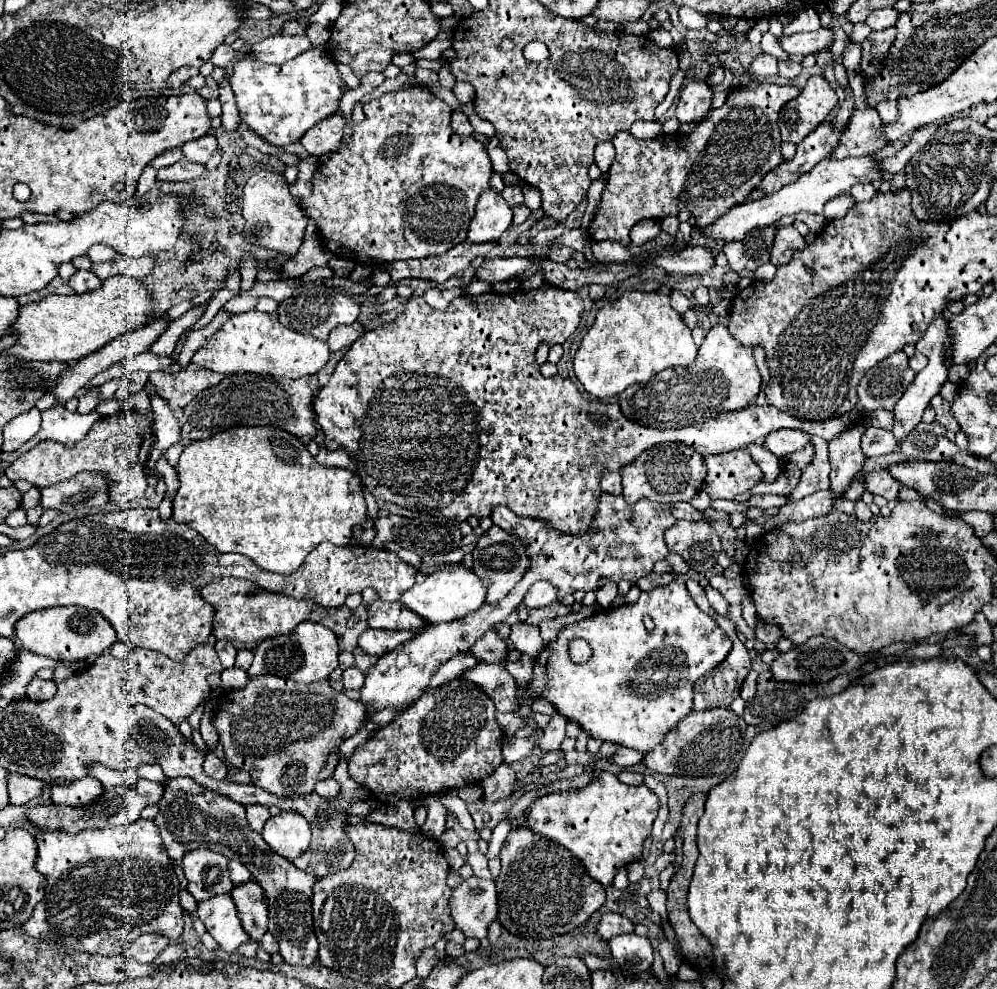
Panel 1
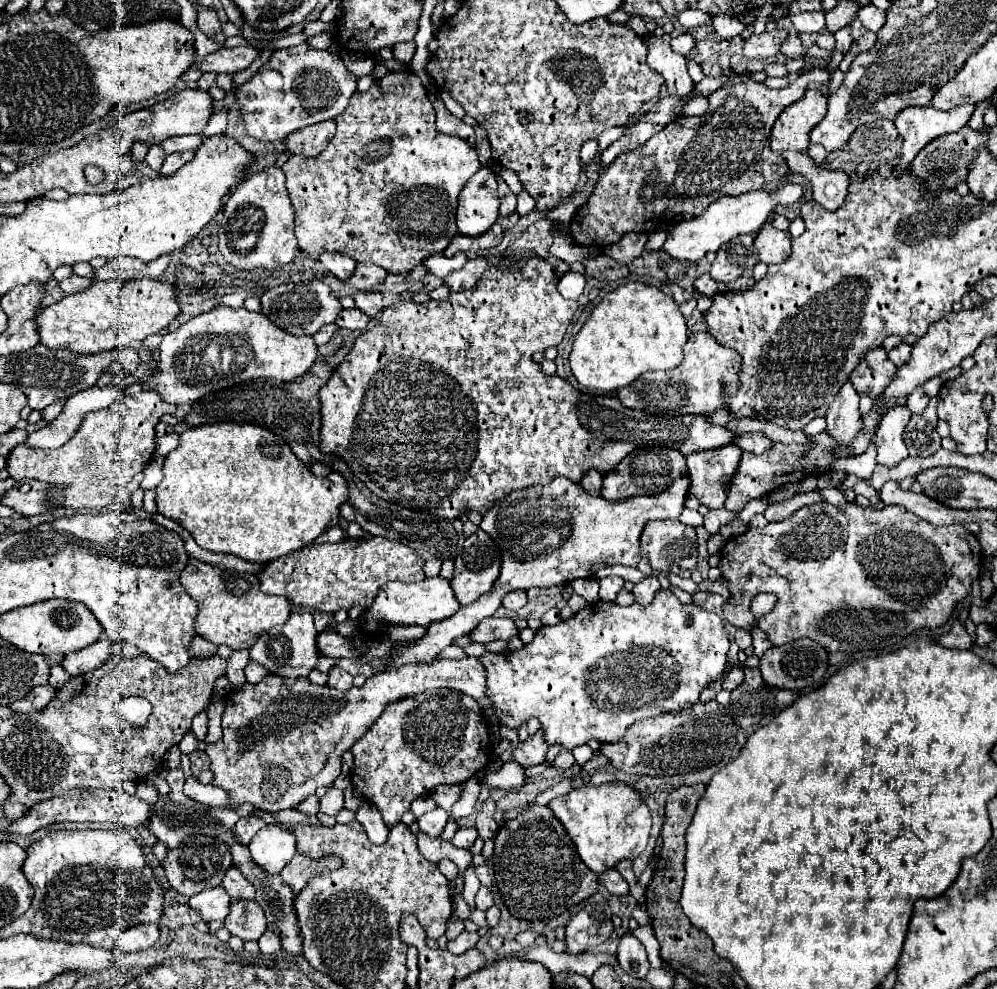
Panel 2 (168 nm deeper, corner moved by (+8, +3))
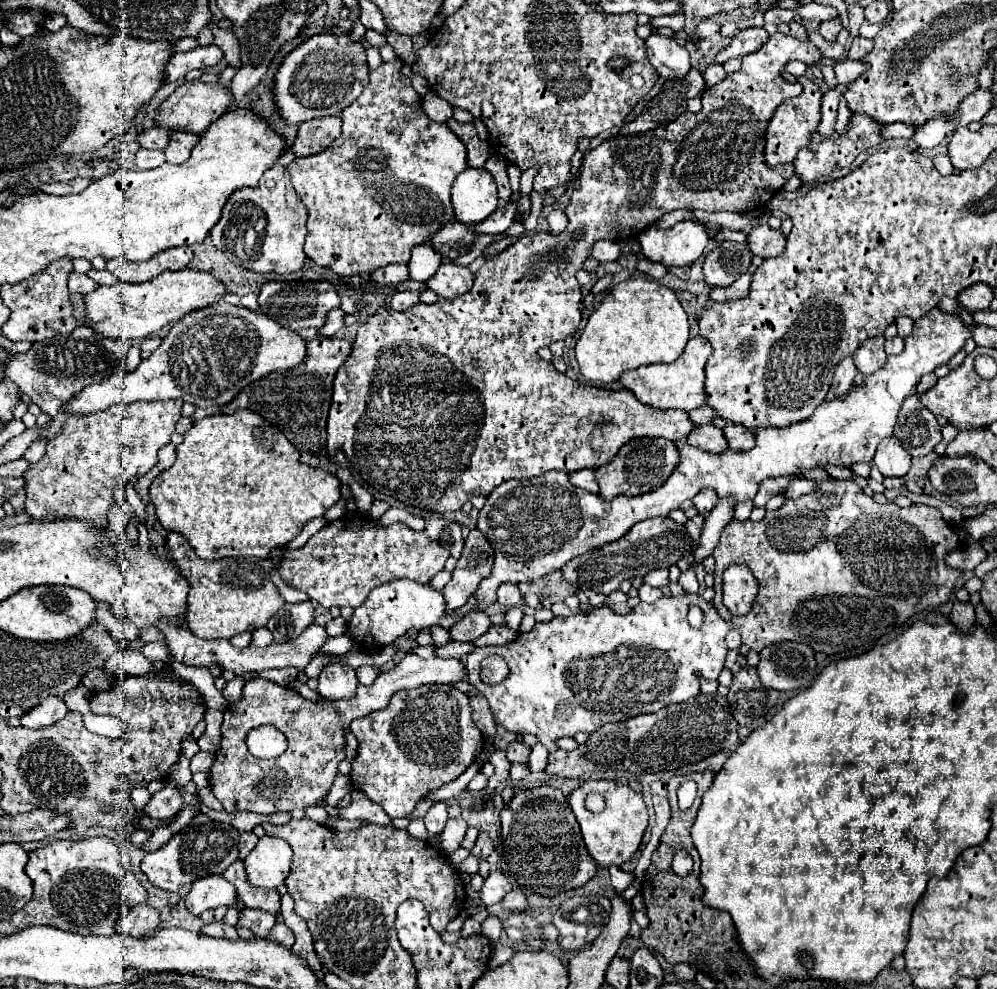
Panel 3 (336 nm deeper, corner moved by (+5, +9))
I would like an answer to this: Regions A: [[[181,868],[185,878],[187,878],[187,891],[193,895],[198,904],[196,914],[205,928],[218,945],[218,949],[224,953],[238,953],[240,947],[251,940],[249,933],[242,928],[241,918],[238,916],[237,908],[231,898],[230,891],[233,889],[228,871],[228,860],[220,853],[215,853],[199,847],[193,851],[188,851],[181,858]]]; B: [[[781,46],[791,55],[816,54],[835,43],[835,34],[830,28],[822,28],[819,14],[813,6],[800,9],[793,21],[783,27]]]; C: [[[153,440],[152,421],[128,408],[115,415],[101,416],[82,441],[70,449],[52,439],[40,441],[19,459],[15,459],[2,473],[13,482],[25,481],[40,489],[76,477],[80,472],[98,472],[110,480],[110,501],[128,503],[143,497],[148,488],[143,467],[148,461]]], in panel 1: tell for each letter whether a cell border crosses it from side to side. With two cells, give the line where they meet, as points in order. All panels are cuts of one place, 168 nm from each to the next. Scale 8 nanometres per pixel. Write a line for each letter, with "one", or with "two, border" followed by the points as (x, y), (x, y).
A: two, border (229, 893), (210, 896), (198, 904)
B: two, border (821, 28), (802, 31), (783, 35)
C: one

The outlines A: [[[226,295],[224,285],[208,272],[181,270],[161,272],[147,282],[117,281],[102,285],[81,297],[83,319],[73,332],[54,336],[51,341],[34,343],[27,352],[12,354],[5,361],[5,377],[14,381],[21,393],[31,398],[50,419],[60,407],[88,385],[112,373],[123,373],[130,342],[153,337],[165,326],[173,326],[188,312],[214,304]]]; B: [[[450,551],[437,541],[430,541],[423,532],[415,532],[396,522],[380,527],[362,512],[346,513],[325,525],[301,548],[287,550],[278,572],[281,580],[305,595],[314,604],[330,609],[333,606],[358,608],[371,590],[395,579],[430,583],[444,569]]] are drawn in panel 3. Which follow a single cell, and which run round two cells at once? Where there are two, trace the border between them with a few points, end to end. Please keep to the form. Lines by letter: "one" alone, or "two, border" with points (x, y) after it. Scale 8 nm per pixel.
A: two, border (79, 325), (86, 325), (96, 334), (102, 335), (105, 338), (127, 338), (130, 341)
B: one

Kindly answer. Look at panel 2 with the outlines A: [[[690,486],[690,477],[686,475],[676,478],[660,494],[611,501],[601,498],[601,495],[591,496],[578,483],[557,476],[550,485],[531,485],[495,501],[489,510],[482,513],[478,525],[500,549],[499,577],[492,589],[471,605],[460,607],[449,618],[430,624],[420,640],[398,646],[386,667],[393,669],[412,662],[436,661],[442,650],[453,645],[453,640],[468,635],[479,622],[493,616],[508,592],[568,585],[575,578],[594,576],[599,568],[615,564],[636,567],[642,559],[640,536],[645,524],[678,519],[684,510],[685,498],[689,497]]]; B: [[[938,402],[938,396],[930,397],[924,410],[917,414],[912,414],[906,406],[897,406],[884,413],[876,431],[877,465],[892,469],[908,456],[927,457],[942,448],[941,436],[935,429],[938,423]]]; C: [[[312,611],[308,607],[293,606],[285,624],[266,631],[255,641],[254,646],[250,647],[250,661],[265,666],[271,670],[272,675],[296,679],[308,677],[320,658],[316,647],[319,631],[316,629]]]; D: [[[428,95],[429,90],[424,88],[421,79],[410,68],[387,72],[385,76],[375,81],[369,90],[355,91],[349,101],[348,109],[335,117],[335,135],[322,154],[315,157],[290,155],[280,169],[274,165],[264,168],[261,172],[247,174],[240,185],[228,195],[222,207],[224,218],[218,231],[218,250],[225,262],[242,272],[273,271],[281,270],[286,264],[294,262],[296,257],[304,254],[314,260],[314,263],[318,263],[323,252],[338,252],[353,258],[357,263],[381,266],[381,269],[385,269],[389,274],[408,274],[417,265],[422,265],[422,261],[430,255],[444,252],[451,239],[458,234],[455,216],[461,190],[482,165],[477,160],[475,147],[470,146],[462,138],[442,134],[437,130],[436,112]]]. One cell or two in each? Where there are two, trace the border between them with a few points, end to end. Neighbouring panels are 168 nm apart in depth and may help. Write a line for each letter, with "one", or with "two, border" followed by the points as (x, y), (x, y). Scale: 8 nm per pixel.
A: one
B: two, border (911, 413), (902, 434), (902, 440), (906, 445), (908, 455)
C: one
D: two, border (280, 168), (284, 173), (285, 187), (294, 210), (293, 233), (301, 254)

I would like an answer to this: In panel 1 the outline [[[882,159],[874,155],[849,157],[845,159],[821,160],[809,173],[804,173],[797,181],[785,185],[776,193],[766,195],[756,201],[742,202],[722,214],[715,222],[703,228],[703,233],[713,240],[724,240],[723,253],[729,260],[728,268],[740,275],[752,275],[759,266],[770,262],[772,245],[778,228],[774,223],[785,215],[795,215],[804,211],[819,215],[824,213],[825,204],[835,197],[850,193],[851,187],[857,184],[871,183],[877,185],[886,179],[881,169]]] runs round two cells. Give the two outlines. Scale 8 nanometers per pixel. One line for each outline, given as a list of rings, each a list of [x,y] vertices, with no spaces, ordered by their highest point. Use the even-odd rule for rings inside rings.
[[[863,155],[861,157],[849,157],[845,159],[821,160],[816,167],[813,167],[809,173],[804,173],[797,181],[790,185],[785,185],[776,193],[766,195],[756,201],[742,202],[722,214],[715,222],[703,228],[703,233],[713,240],[724,240],[725,242],[741,240],[744,235],[752,232],[756,228],[768,228],[785,215],[795,215],[804,211],[807,213],[819,215],[824,213],[825,204],[835,197],[850,193],[851,187],[857,184],[871,183],[877,185],[886,179],[881,169],[882,159],[874,155]]]
[[[772,224],[768,228],[752,229],[741,240],[726,242],[722,250],[729,260],[728,268],[740,275],[753,276],[759,266],[770,262],[777,231],[778,228]]]

